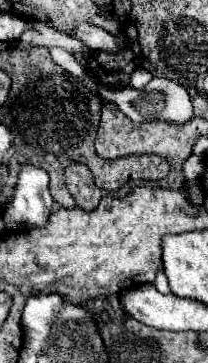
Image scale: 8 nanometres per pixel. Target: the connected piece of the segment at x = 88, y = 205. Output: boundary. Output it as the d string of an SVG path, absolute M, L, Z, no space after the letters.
M82 164L68 166L66 174L64 174L64 180L66 180L66 186L68 186L70 194L76 198L76 202L78 202L78 206L82 210L90 212L102 200L102 194L94 186L92 174L90 174L90 170L86 166L82 166Z

